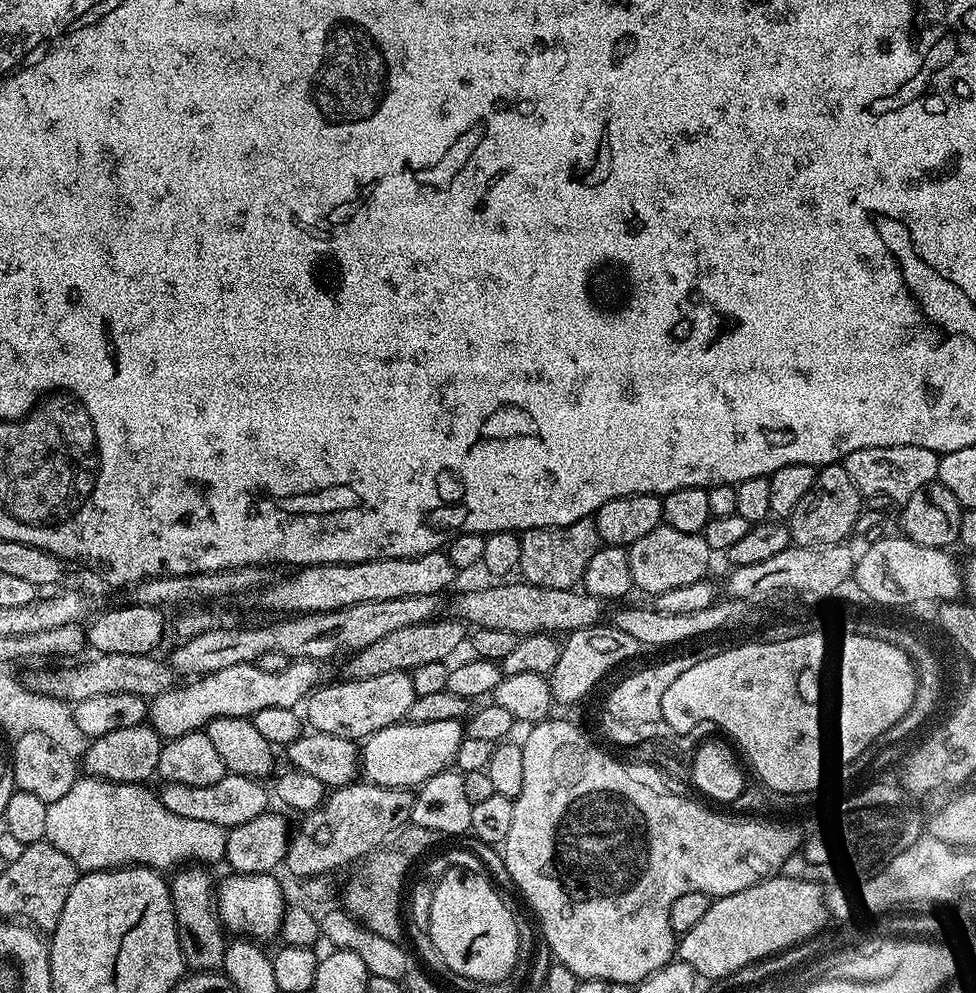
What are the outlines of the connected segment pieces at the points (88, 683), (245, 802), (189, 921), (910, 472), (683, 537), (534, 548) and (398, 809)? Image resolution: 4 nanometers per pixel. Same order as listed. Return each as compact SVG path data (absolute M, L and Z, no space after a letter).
M101 652L93 655L93 660L76 664L73 668L58 668L54 672L32 672L26 677L27 688L40 692L43 696L53 696L72 704L82 702L82 698L95 698L97 694L138 694L151 698L170 690L177 683L178 676L167 659L155 660L149 654L110 654Z
M226 774L211 786L165 783L164 789L159 789L158 795L162 806L166 806L170 814L178 814L182 818L194 818L198 822L214 822L214 826L222 826L227 830L234 826L242 826L242 822L251 822L253 818L258 818L263 812L269 811L269 789L267 792L260 784L263 783L259 779L250 776Z
M192 862L187 866L177 867L170 876L178 942L185 967L192 972L219 971L224 965L226 934L222 929L220 917L216 915L214 880L212 884L208 872L207 867Z
M894 446L893 448L854 450L854 454L844 457L842 463L846 474L850 474L850 482L854 482L854 486L858 486L861 497L888 496L894 502L903 502L910 494L914 494L914 490L924 488L937 479L936 471L940 465L940 456L918 446Z
M667 526L650 530L650 534L638 538L638 542L629 544L627 549L633 589L641 588L652 598L666 590L678 590L678 586L690 586L690 582L705 579L709 575L708 563L714 559L714 553L706 546L703 535Z
M595 519L570 522L570 526L557 528L529 528L520 536L522 558L519 575L534 586L551 588L576 588L584 579L586 562L602 547L602 541L596 529Z
M353 782L341 788L331 789L316 809L303 813L301 820L304 821L297 828L295 825L288 842L288 852L284 855L283 862L285 869L289 868L294 875L304 876L303 878L332 874L335 868L347 869L353 862L375 850L390 833L411 821L413 793L409 789L387 788L371 782L360 783Z

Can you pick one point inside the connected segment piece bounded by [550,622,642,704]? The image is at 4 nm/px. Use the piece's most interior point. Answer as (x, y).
(589, 653)

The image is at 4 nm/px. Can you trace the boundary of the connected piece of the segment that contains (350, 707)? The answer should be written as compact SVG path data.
M407 672L378 674L378 678L365 680L341 679L341 684L328 684L317 687L308 697L306 720L313 729L322 734L338 734L353 742L363 741L391 724L399 724L407 717L410 706L416 701L416 691L412 677Z

